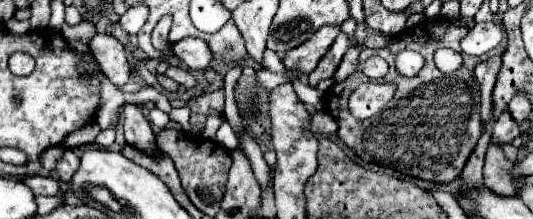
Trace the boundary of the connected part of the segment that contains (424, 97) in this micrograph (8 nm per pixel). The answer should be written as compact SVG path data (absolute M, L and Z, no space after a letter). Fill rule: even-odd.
M422 22L416 28L406 30L406 34L414 36L406 36L404 40L394 42L386 48L386 62L390 70L382 82L396 82L396 94L386 106L386 110L392 110L392 120L384 122L382 120L384 114L368 120L356 120L348 112L348 96L356 90L356 82L364 78L360 70L350 74L350 78L346 78L342 84L334 84L330 86L330 90L326 90L324 94L326 110L338 122L338 138L350 150L358 152L360 160L392 168L412 178L436 184L448 184L460 176L480 136L482 128L480 100L478 100L480 92L472 72L476 62L480 62L480 58L464 56L464 66L448 76L434 66L432 52L436 52L438 48L452 48L460 52L460 40L466 36L466 28L442 28L440 22ZM434 26L438 26L438 30ZM400 50L416 50L424 56L426 64L416 78L404 78L396 72L394 56Z

